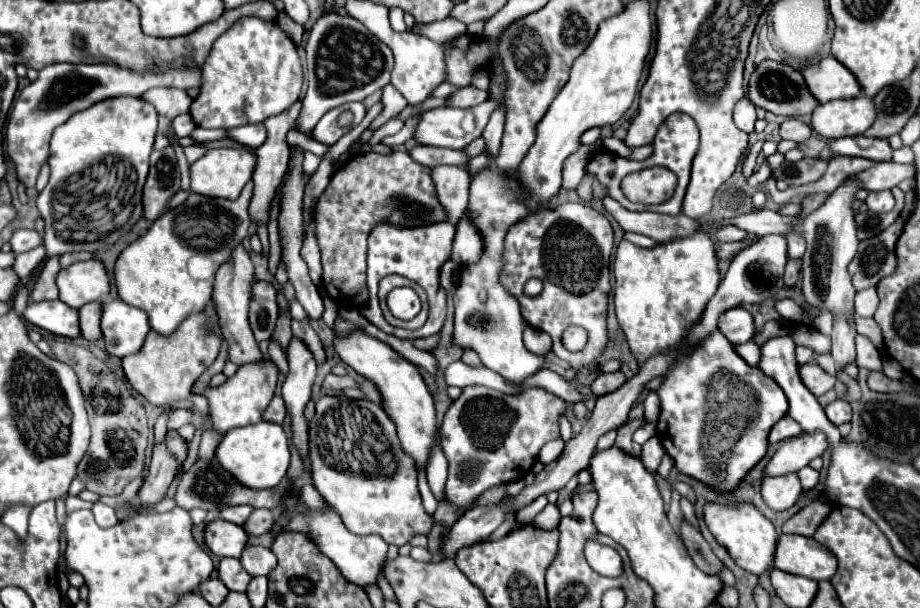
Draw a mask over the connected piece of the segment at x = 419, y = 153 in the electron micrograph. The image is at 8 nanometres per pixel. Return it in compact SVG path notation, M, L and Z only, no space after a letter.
M414 144L408 154L412 160L424 164L424 166L440 166L440 164L454 164L454 166L468 166L470 156L464 150L453 150L450 148L436 148L436 146L422 146Z

